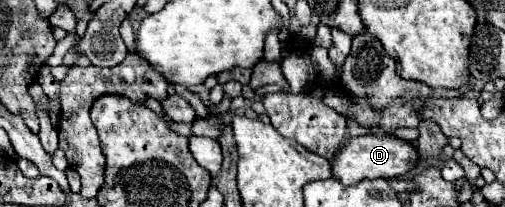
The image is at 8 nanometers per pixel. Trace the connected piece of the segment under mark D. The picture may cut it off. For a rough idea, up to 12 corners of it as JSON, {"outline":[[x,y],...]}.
{"outline":[[393,135],[347,139],[331,161],[343,185],[391,179],[417,163]]}

